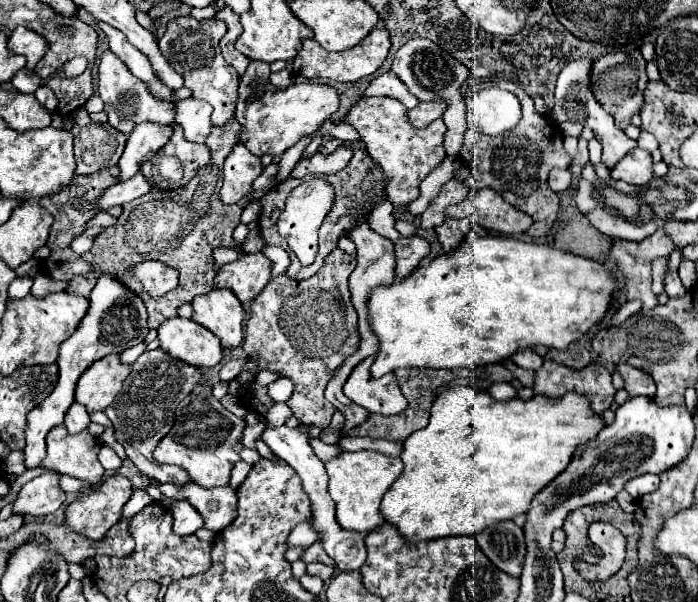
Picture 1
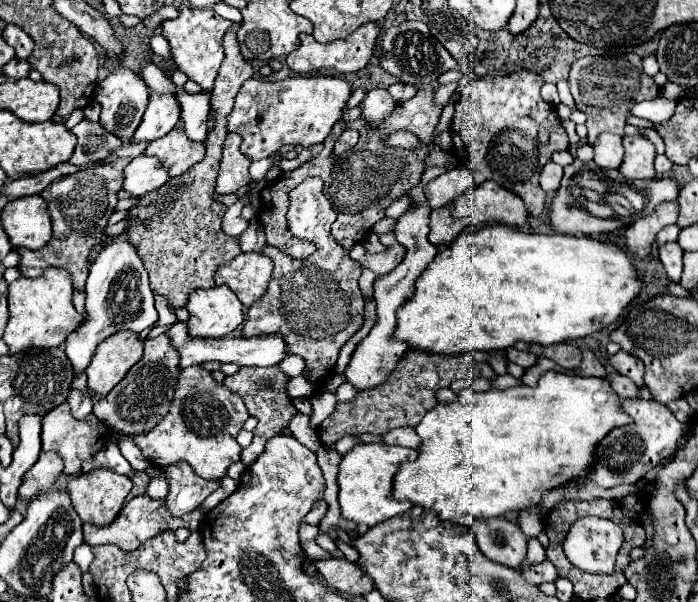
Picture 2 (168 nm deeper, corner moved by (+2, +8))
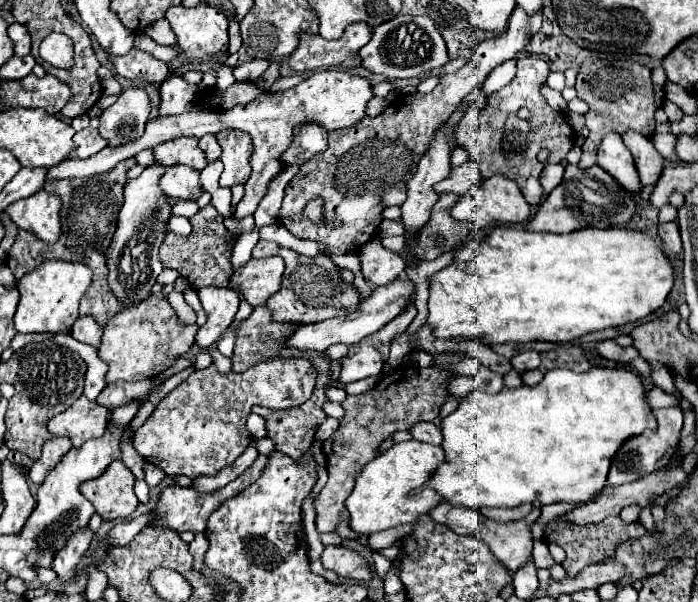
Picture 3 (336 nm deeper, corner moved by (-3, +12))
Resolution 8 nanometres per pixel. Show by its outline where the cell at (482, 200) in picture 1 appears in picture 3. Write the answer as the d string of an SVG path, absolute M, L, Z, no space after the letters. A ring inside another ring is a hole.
M491 176L483 180L483 184L471 188L461 200L451 208L451 216L455 220L467 220L477 228L485 230L491 224L525 224L529 220L531 206L525 202L519 186L505 176Z

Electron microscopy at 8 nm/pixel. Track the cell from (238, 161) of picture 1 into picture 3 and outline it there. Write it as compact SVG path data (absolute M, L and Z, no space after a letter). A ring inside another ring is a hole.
M221 130L217 132L217 142L223 148L221 162L225 166L219 184L221 186L235 186L235 184L245 184L251 176L251 136L239 130Z

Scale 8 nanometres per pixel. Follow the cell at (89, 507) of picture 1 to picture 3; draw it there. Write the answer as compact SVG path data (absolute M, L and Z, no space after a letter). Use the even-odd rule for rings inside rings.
M115 460L103 476L83 482L79 490L95 506L95 512L99 512L103 520L123 520L139 506L133 486L133 472L121 460Z

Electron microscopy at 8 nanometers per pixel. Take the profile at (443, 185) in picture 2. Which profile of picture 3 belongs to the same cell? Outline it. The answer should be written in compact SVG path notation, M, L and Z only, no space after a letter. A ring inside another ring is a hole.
M467 160L463 162L459 168L453 168L451 174L441 180L439 184L435 184L435 192L437 194L443 194L443 192L453 192L453 194L459 194L463 196L471 186L477 186L481 184L481 176L479 176L479 168L473 160Z

